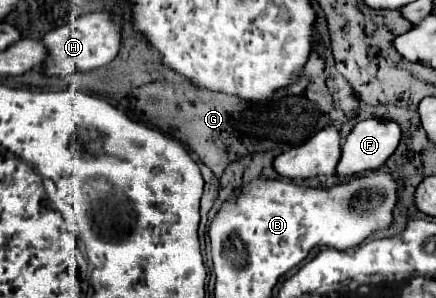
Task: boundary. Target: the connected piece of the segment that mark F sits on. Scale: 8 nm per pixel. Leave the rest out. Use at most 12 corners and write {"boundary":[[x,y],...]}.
{"boundary":[[362,120],[342,144],[336,176],[378,170],[400,142],[400,126]]}

